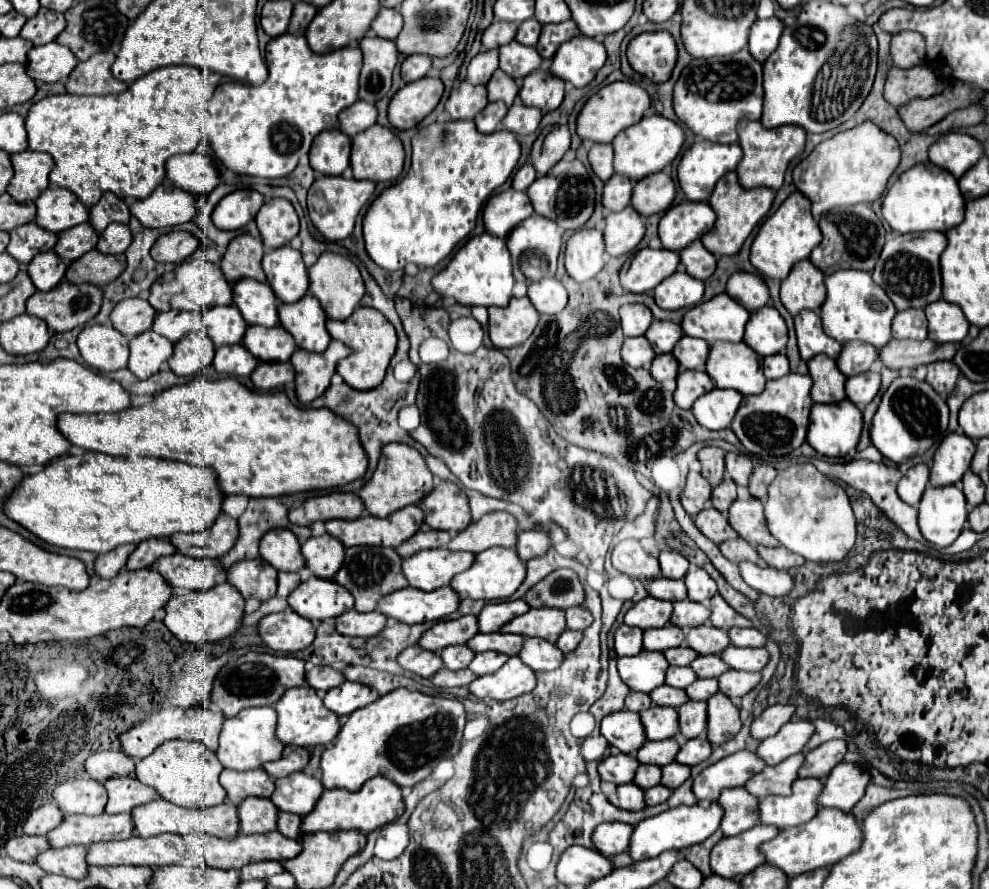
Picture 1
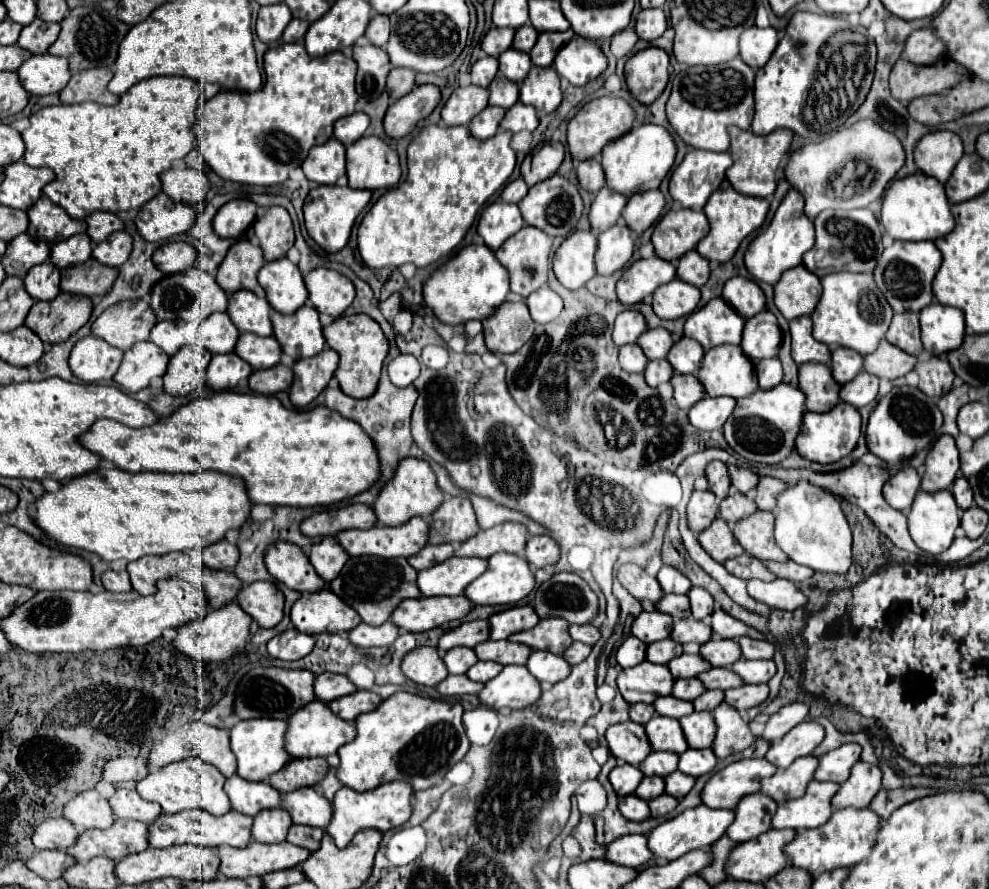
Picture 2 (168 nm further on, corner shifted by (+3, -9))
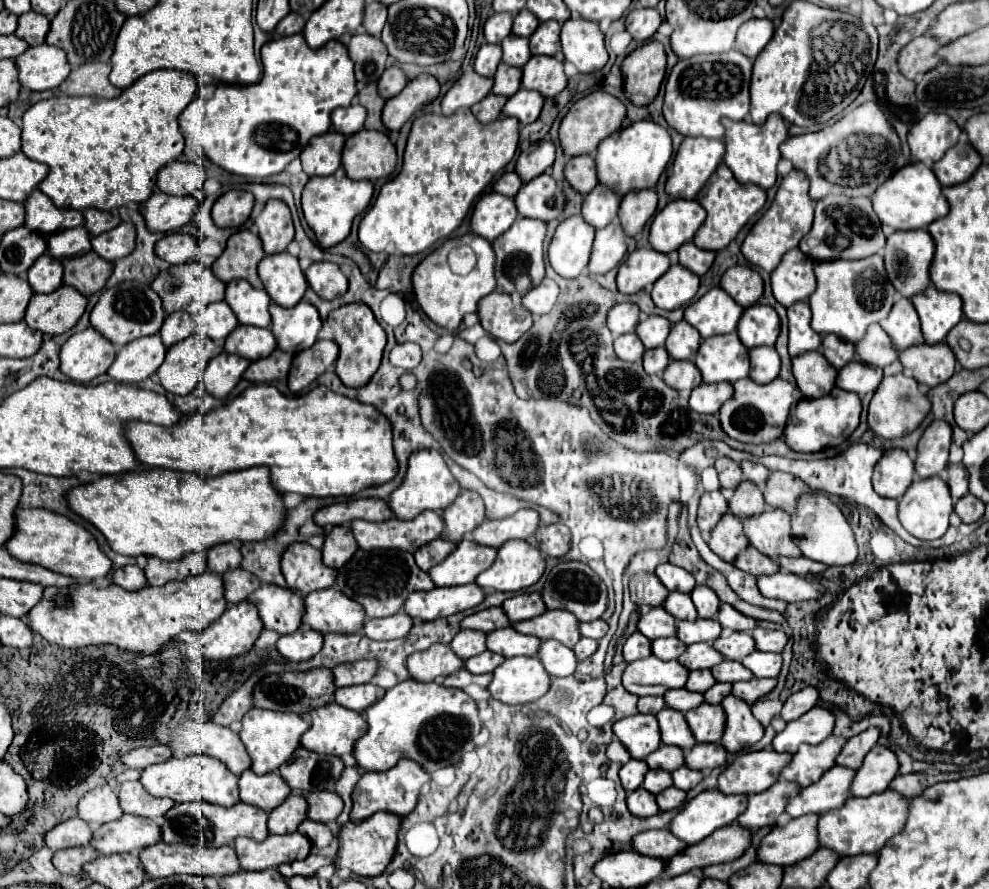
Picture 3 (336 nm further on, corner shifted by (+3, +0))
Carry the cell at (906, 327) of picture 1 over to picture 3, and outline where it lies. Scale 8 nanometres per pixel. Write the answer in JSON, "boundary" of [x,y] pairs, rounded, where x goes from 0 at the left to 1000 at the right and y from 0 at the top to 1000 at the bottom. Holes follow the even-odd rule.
{"boundary":[[[910,336],[904,341],[900,354],[896,357],[896,361],[892,361],[892,370],[900,377],[908,395],[934,386],[930,372],[930,359],[920,336]]]}

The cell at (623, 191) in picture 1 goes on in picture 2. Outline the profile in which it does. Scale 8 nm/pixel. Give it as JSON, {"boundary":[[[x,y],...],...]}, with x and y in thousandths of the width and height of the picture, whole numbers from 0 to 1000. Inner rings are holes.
{"boundary":[[[609,211],[595,238],[595,247],[599,254],[599,261],[611,261],[619,256],[629,241],[629,234],[633,232],[633,223],[625,216],[619,216],[617,211]]]}

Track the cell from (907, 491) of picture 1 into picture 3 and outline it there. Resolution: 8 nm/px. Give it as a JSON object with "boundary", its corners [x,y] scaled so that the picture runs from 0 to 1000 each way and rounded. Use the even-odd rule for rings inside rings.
{"boundary":[[[900,505],[884,528],[884,552],[892,559],[910,561],[924,539],[924,519],[914,505]]]}

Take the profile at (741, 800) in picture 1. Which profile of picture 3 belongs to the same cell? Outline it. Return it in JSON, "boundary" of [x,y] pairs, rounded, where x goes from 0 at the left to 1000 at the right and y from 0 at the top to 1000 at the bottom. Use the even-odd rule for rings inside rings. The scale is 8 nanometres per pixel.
{"boundary":[[[787,879],[770,892],[756,897],[754,912],[744,921],[746,928],[754,933],[768,933],[783,928],[785,921],[791,917],[797,899],[809,890],[807,881]]]}

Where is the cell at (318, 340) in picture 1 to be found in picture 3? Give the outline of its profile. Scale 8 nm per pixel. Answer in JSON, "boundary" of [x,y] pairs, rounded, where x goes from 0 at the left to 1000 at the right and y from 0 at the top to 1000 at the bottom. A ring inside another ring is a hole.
{"boundary":[[[303,339],[293,348],[275,341],[273,354],[275,354],[275,375],[285,395],[301,397],[315,390],[322,384],[326,359],[315,341]]]}

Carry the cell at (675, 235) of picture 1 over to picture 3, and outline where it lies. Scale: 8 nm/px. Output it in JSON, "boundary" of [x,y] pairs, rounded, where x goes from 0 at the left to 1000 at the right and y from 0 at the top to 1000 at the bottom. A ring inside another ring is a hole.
{"boundary":[[[677,226],[657,253],[657,276],[667,285],[677,285],[702,269],[714,246],[706,226]]]}

